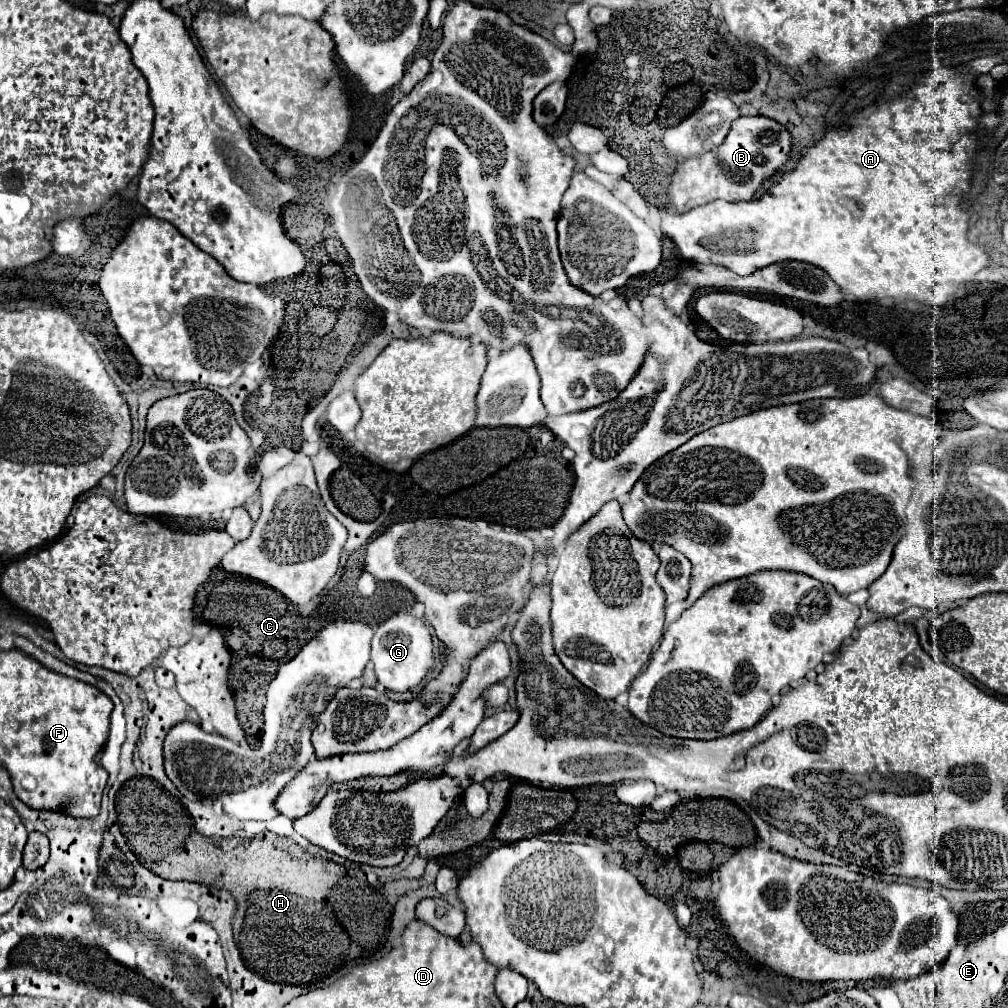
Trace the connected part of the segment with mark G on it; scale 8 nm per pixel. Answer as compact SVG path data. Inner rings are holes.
M400 613L382 622L374 634L370 659L374 663L378 683L384 685L386 691L394 693L416 689L434 665L434 643L426 625L410 613Z

